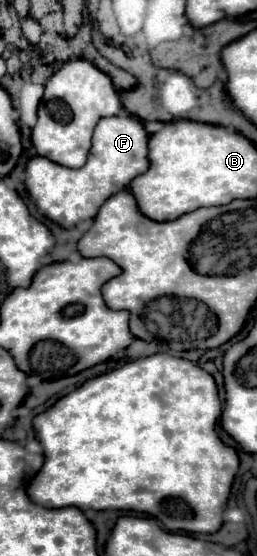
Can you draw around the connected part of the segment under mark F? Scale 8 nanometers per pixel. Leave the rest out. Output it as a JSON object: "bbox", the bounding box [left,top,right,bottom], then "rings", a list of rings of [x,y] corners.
{"bbox":[26,115,150,227],"rings":[[[114,115],[114,117],[106,117],[106,119],[100,119],[98,127],[94,129],[94,139],[92,139],[92,149],[90,149],[90,155],[88,155],[88,161],[82,169],[68,169],[68,167],[62,167],[46,157],[34,157],[28,161],[26,165],[26,189],[32,197],[32,201],[36,203],[38,211],[48,219],[52,219],[54,223],[62,225],[62,227],[76,227],[76,223],[80,221],[86,221],[86,219],[94,219],[94,215],[98,215],[102,203],[118,193],[118,191],[124,191],[134,177],[142,175],[148,171],[150,167],[150,161],[148,161],[148,139],[150,135],[146,133],[144,125],[138,121],[136,117],[122,117],[122,115]]]}

